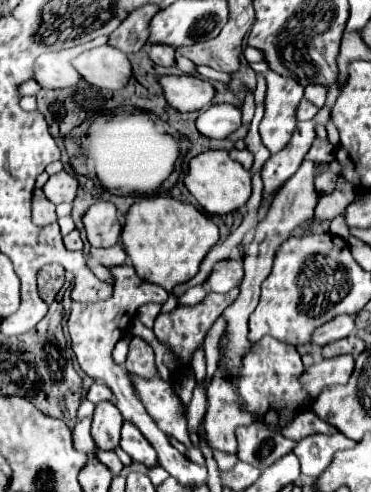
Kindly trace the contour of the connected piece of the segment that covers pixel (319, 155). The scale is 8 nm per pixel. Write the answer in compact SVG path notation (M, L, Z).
M316 138L305 158L311 162L331 162L333 154L335 154L335 146L331 142Z

